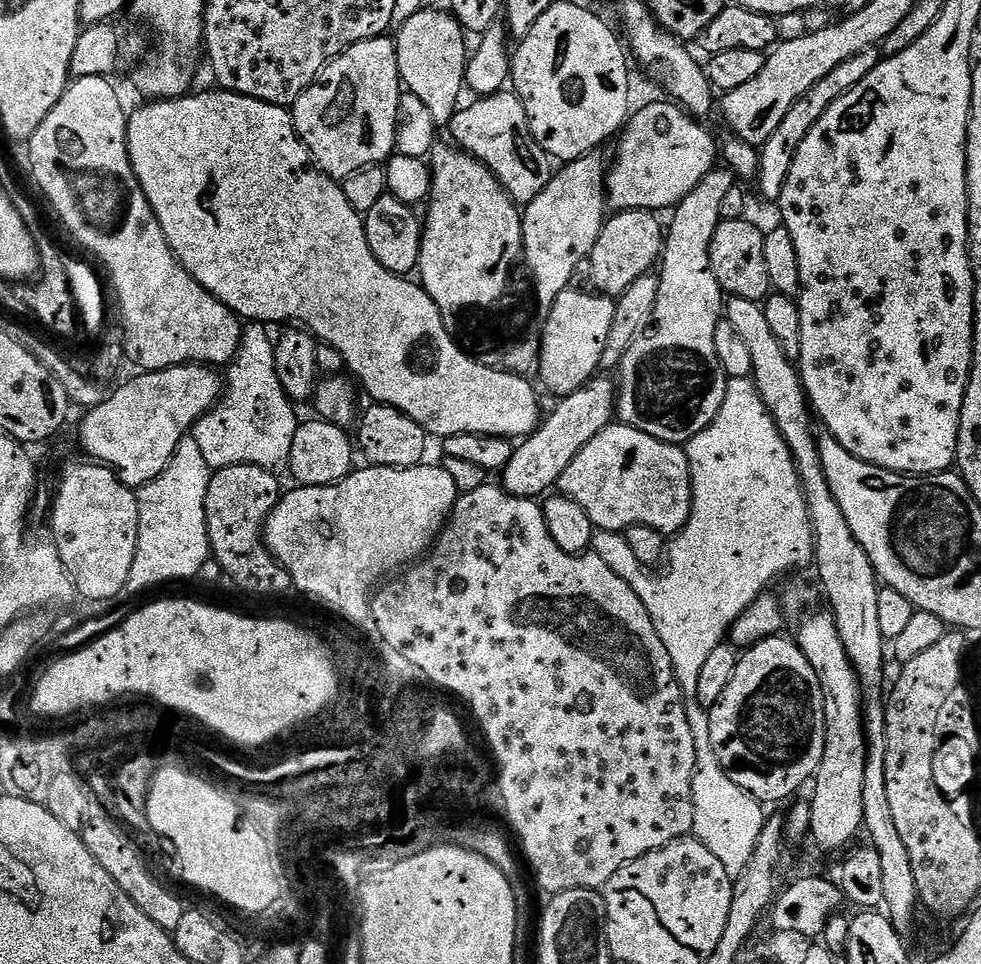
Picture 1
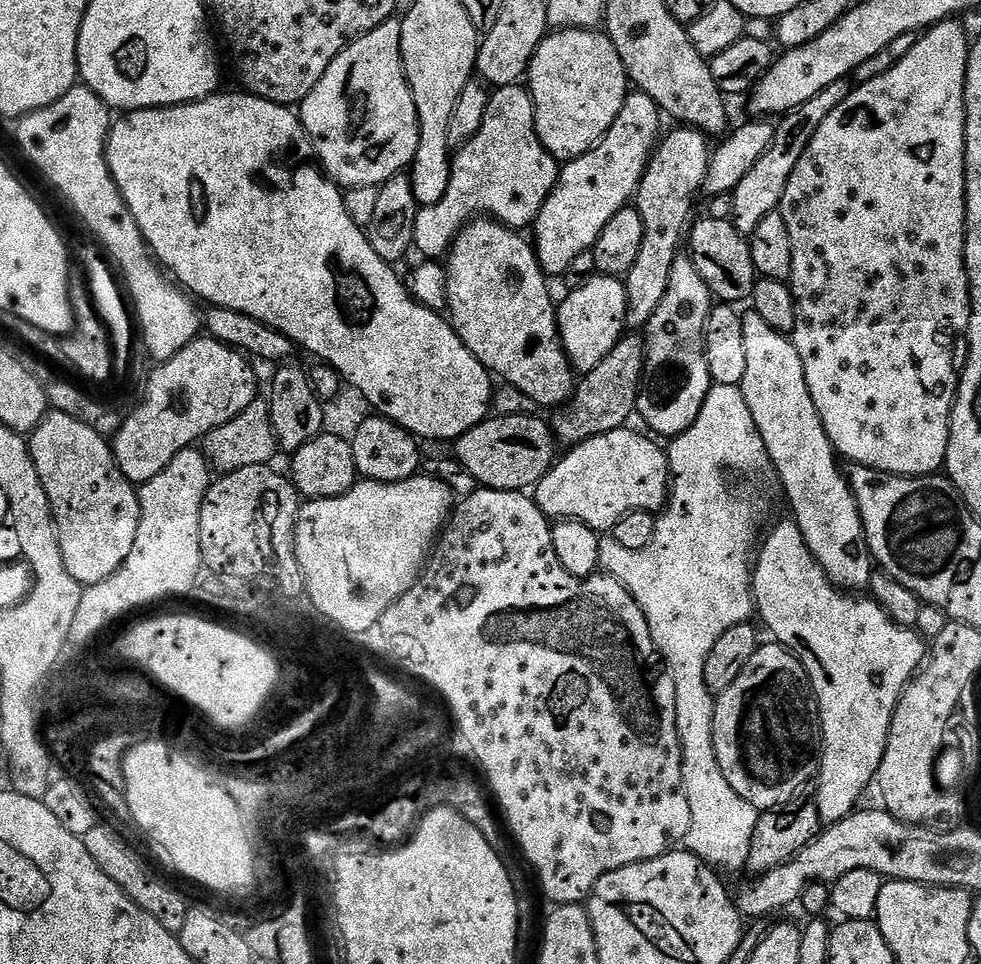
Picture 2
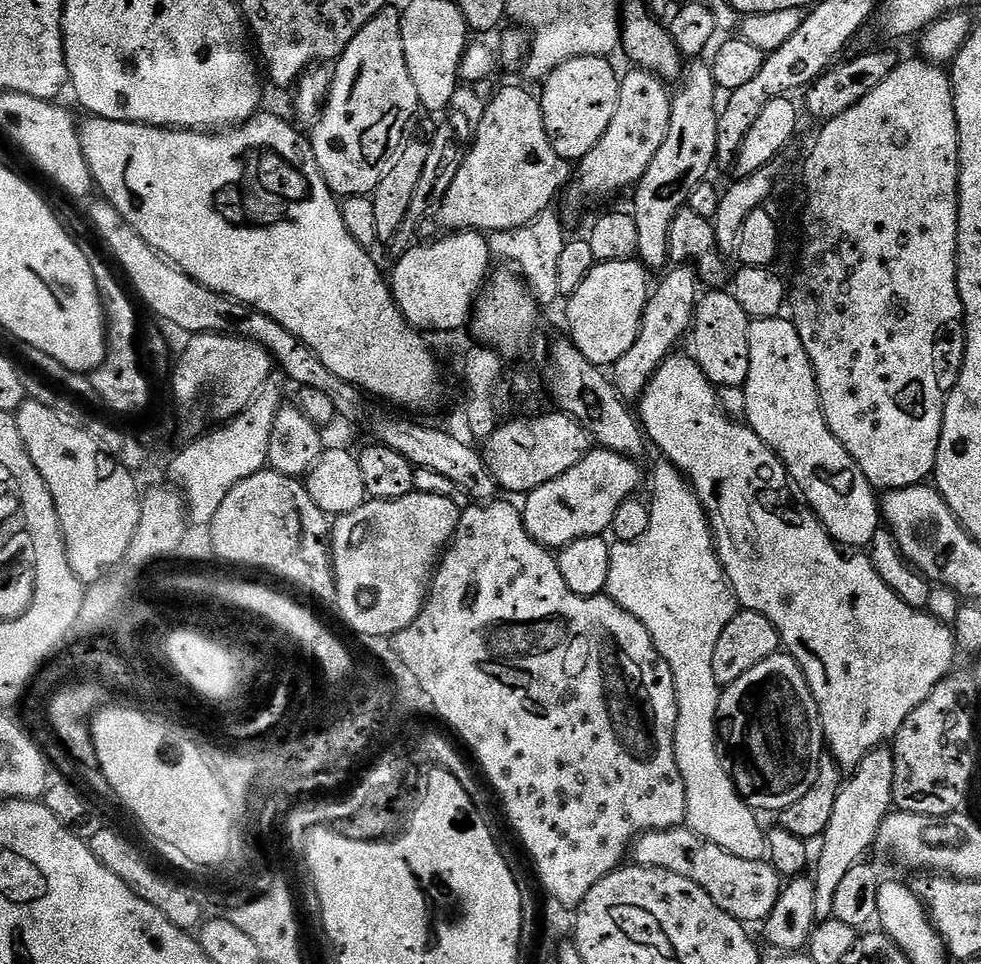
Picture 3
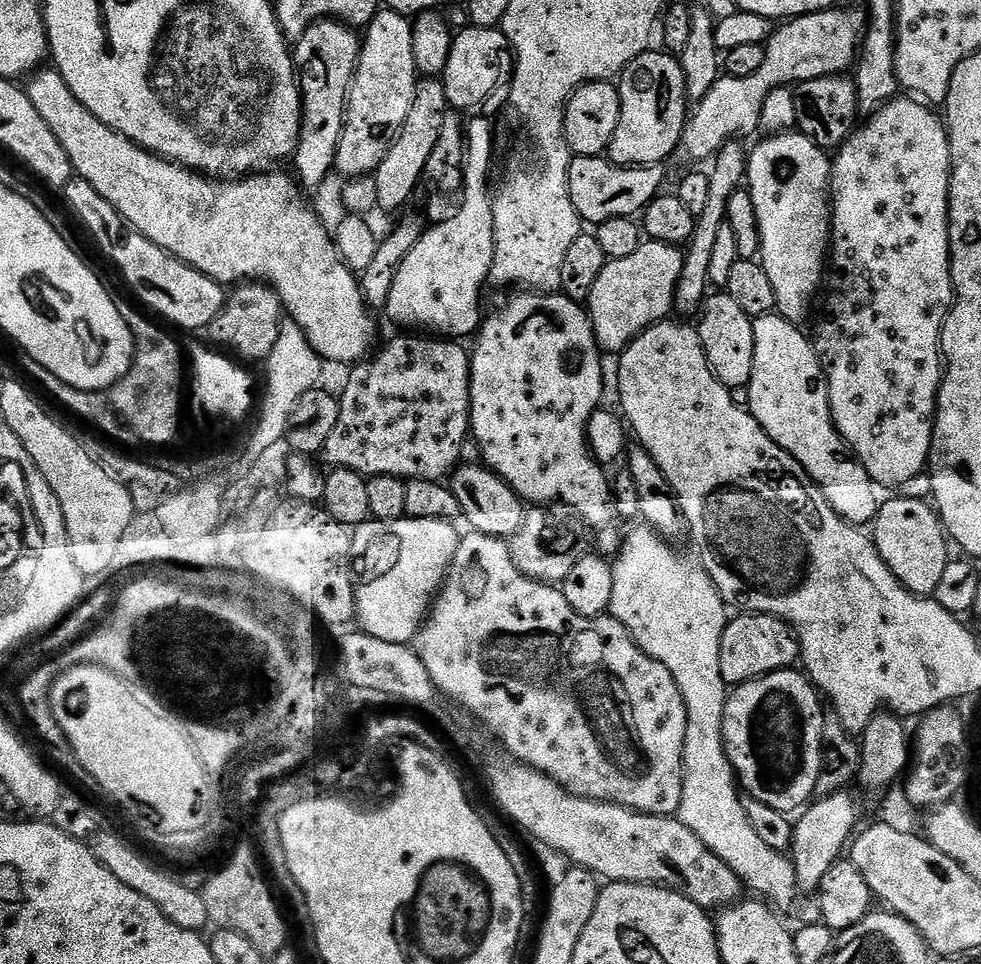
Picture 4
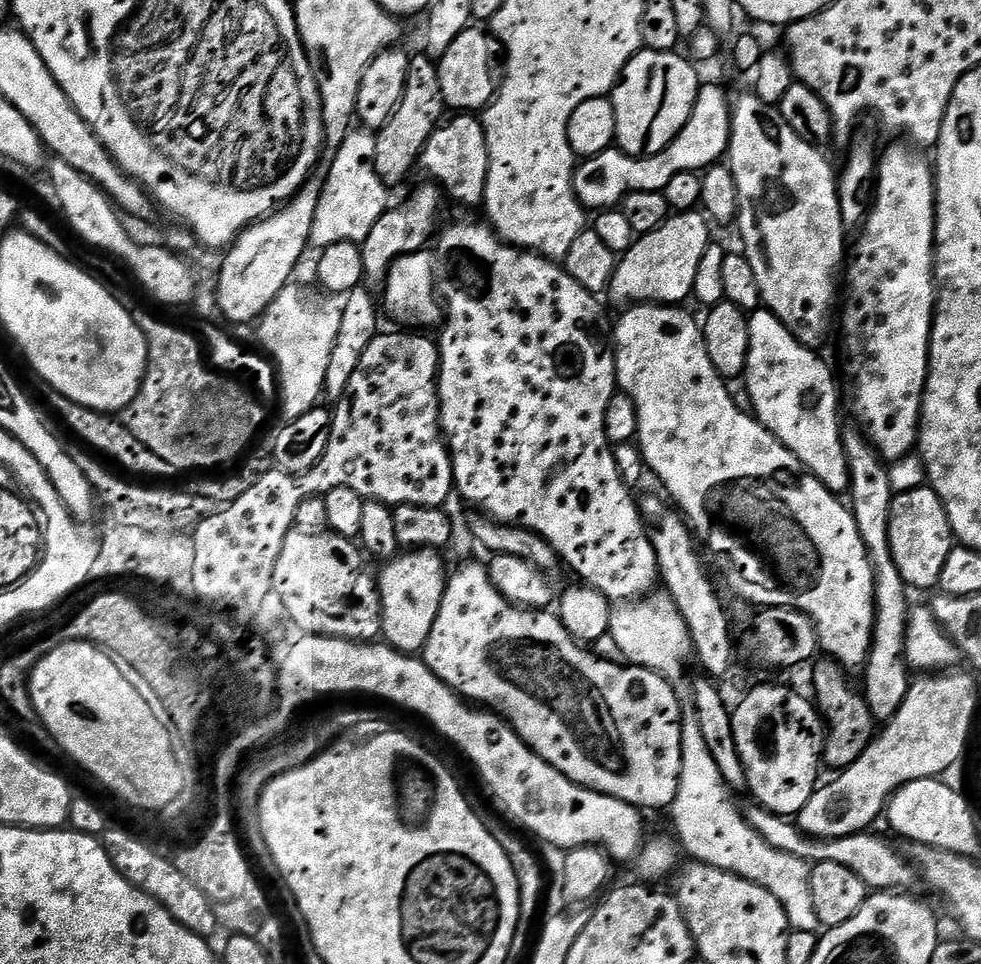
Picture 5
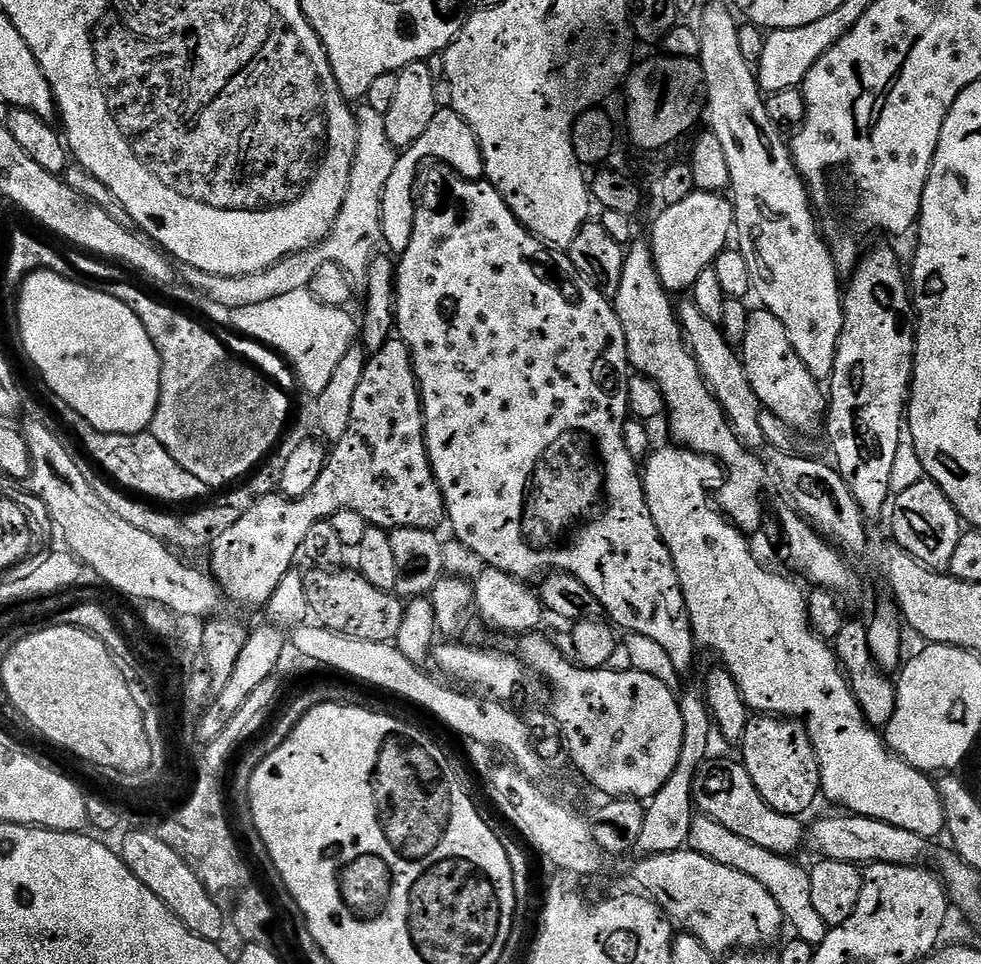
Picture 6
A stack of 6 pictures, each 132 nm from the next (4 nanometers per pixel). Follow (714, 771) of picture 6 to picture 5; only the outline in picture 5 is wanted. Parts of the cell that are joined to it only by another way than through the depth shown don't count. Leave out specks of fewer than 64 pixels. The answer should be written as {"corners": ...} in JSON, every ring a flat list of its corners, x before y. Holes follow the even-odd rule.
{"corners":[[752,806,746,812,748,824,767,844,774,846,774,850,782,850,786,854,794,854,794,858,807,860,809,864,822,862,838,862,838,866,846,866,862,878,862,882,870,890,908,890,912,884,914,868,907,859,900,857,900,852,888,840,880,836,872,836,871,831,855,832,853,836,838,838,837,840,817,840,815,836,808,836,791,819,775,816,772,812,759,806]]}

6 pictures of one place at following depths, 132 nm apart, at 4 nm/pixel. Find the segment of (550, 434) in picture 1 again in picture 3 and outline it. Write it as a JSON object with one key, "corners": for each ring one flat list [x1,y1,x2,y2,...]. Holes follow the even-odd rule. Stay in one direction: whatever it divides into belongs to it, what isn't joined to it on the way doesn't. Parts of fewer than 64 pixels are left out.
{"corners":[[672,266,663,273,664,276,660,280,660,285,651,289,648,301,644,307,644,317,642,318,642,326,640,333,636,339,636,344,630,346,630,350,626,350,626,354,622,354,622,358,618,358,618,362,611,365,610,379,616,385,616,389,620,391,620,396,625,402,639,401,640,396,646,390,646,386,652,380,652,376,660,368,660,364,673,355,676,343,680,339,689,335,692,327,692,319,696,313,696,301,702,292,702,281,692,266]]}

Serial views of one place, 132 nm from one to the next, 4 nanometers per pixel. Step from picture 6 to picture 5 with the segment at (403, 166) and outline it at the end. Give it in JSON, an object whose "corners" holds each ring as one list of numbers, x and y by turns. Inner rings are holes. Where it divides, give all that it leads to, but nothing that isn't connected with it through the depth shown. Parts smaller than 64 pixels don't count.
{"corners":[[458,114,443,123,430,137,421,156,421,167,426,168,431,176,447,194,447,197,462,202,466,206,479,207,484,200,486,182,489,178,489,151,486,149,486,138,483,123,472,114]]}

